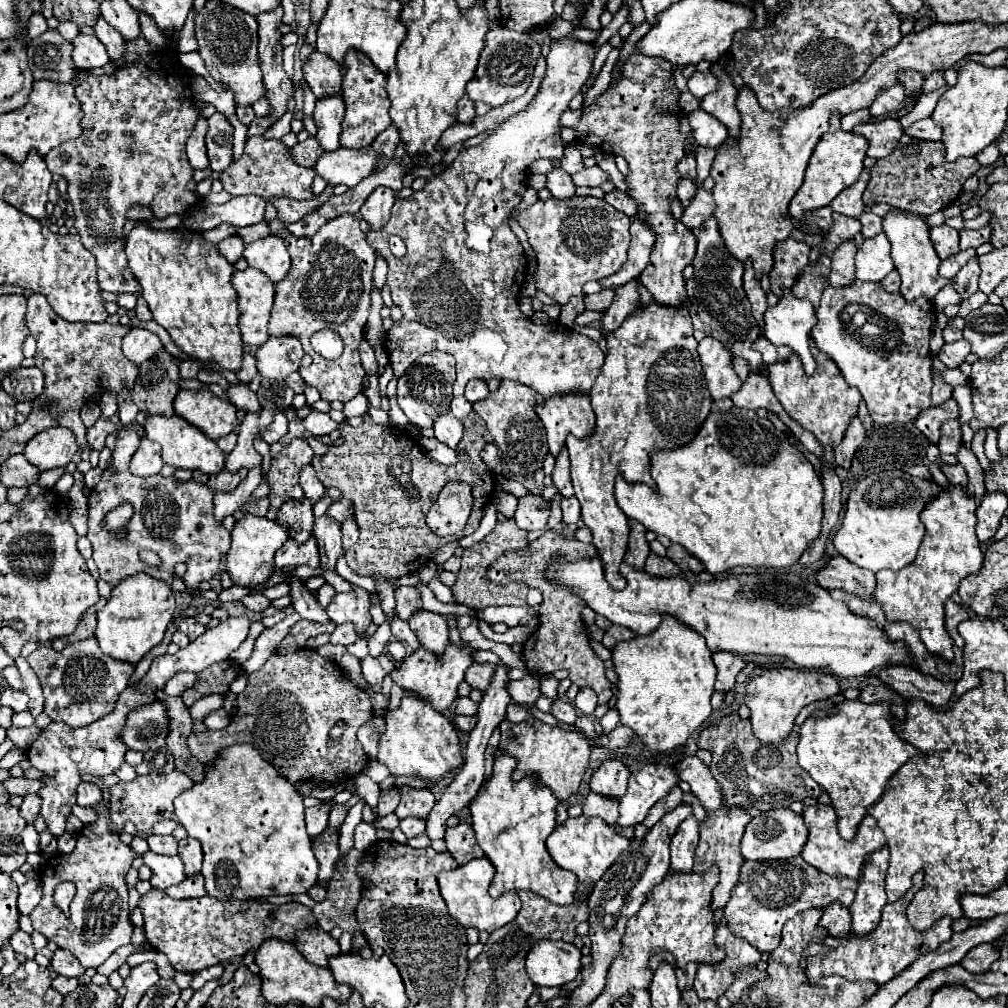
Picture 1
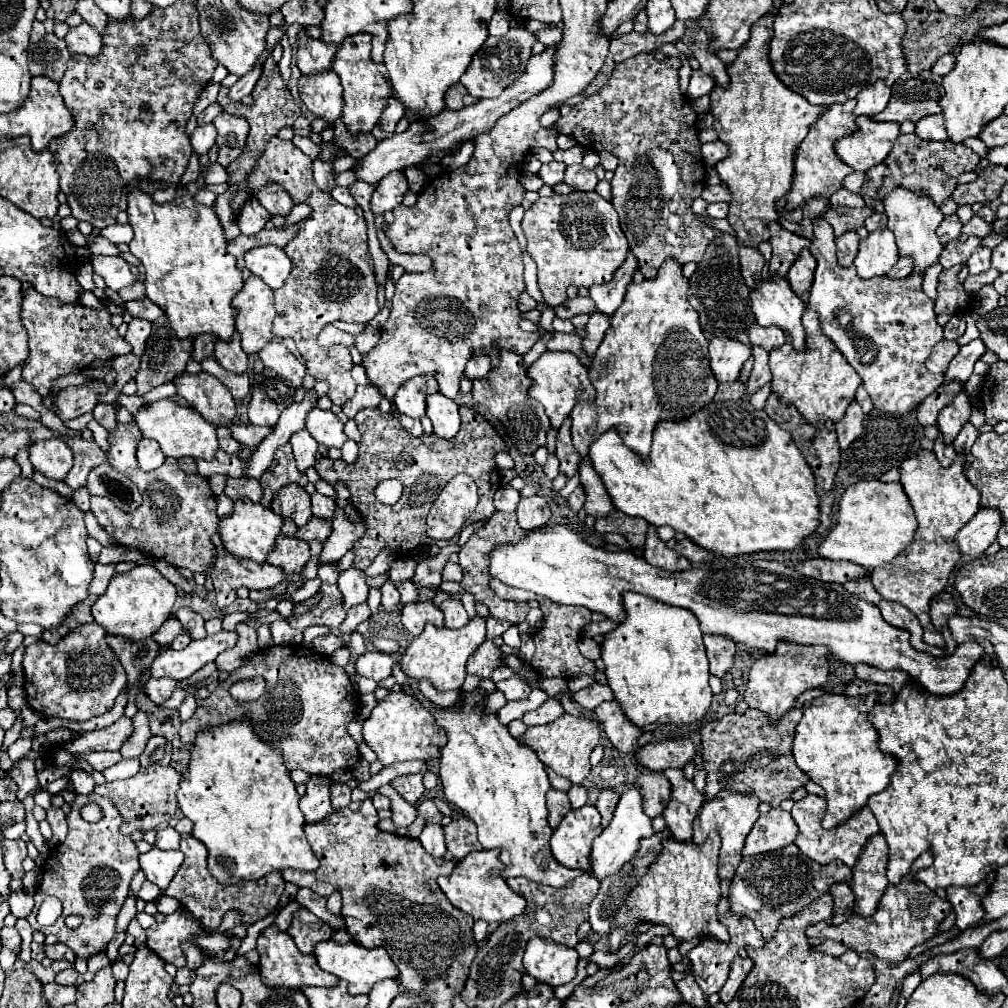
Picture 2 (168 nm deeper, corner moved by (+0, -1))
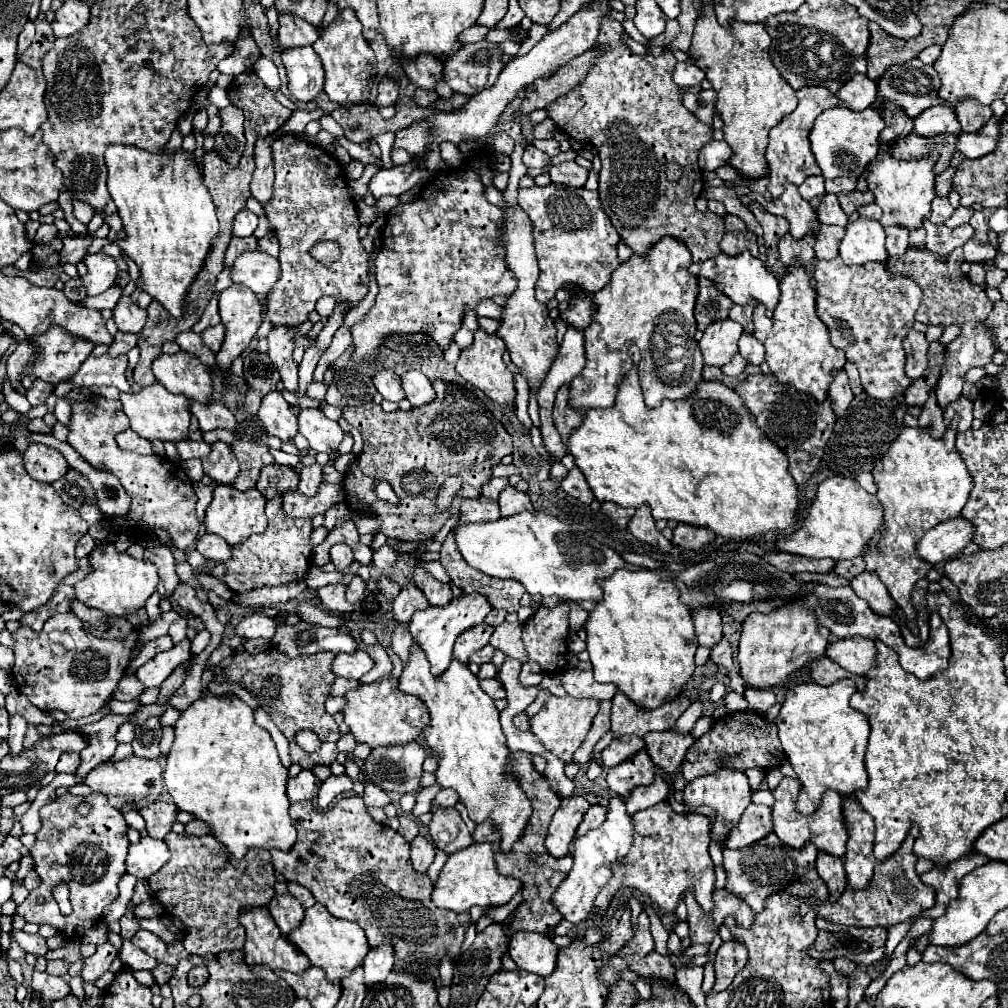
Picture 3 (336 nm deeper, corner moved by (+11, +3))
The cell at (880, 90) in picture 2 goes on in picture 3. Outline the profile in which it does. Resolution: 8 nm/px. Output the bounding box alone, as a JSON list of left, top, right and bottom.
[837,74,877,110]

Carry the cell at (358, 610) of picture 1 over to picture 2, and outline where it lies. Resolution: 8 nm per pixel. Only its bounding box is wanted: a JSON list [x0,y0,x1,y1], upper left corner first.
[338,568,368,608]

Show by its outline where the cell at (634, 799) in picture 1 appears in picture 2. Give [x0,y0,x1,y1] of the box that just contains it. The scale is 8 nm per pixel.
[590,786,654,880]

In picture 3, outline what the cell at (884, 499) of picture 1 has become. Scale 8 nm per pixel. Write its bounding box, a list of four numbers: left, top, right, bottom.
[777,476,885,560]

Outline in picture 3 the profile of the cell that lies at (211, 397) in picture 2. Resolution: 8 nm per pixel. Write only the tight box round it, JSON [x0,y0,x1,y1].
[153,352,213,404]

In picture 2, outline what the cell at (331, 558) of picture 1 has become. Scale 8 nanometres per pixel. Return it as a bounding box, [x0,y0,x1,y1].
[312,492,334,518]

